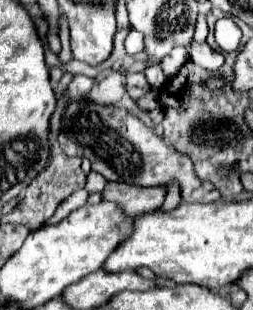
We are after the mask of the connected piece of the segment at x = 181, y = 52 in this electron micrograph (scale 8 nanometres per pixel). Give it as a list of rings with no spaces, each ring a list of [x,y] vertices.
[[[177,46],[177,48],[171,50],[169,56],[163,58],[161,68],[163,68],[163,72],[165,72],[167,78],[171,78],[173,74],[177,74],[177,70],[185,64],[185,56],[187,54],[189,54],[189,46]]]

